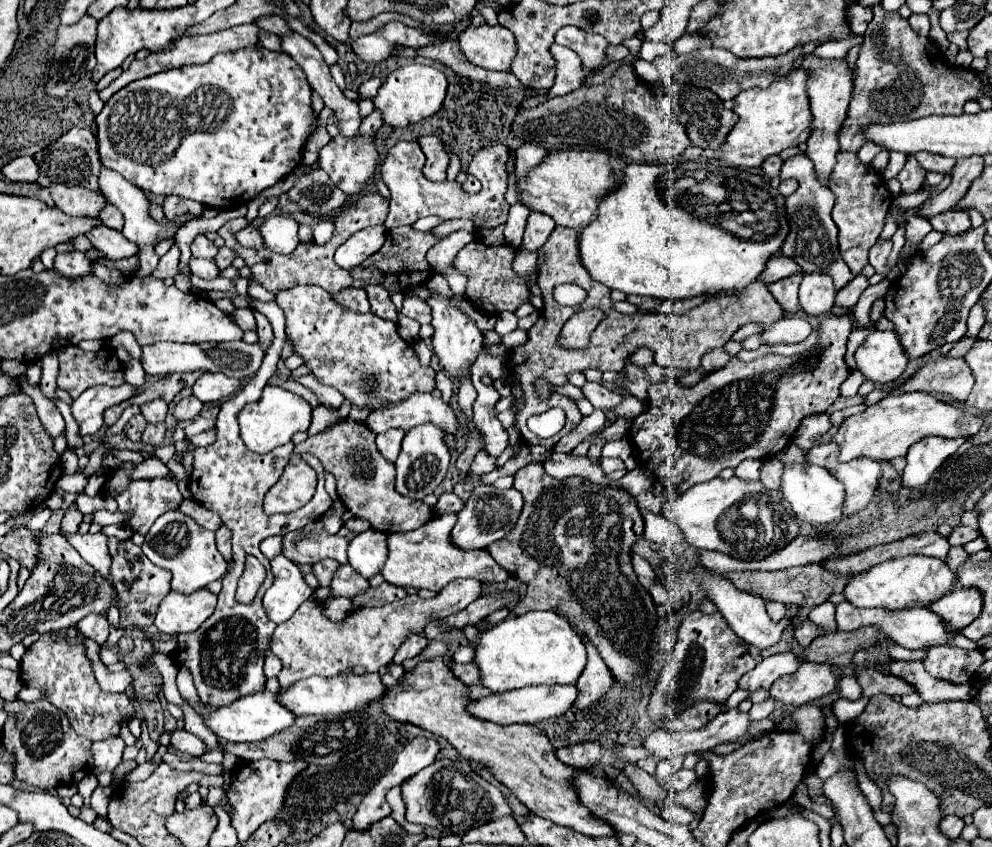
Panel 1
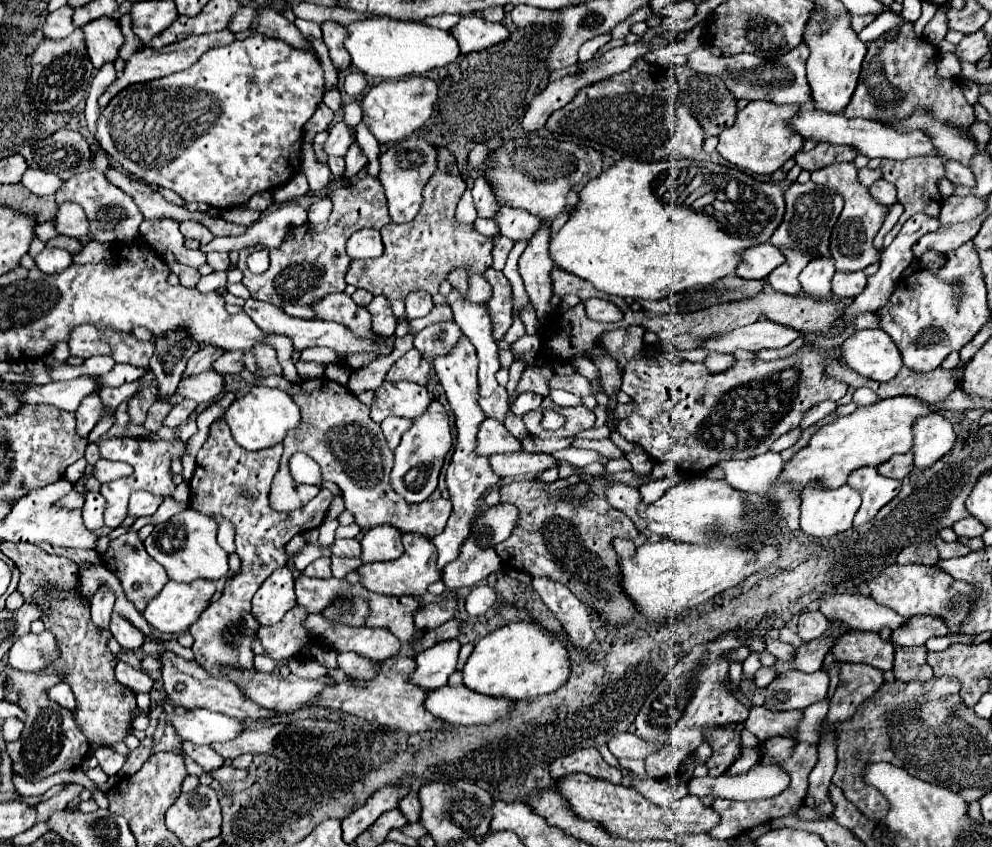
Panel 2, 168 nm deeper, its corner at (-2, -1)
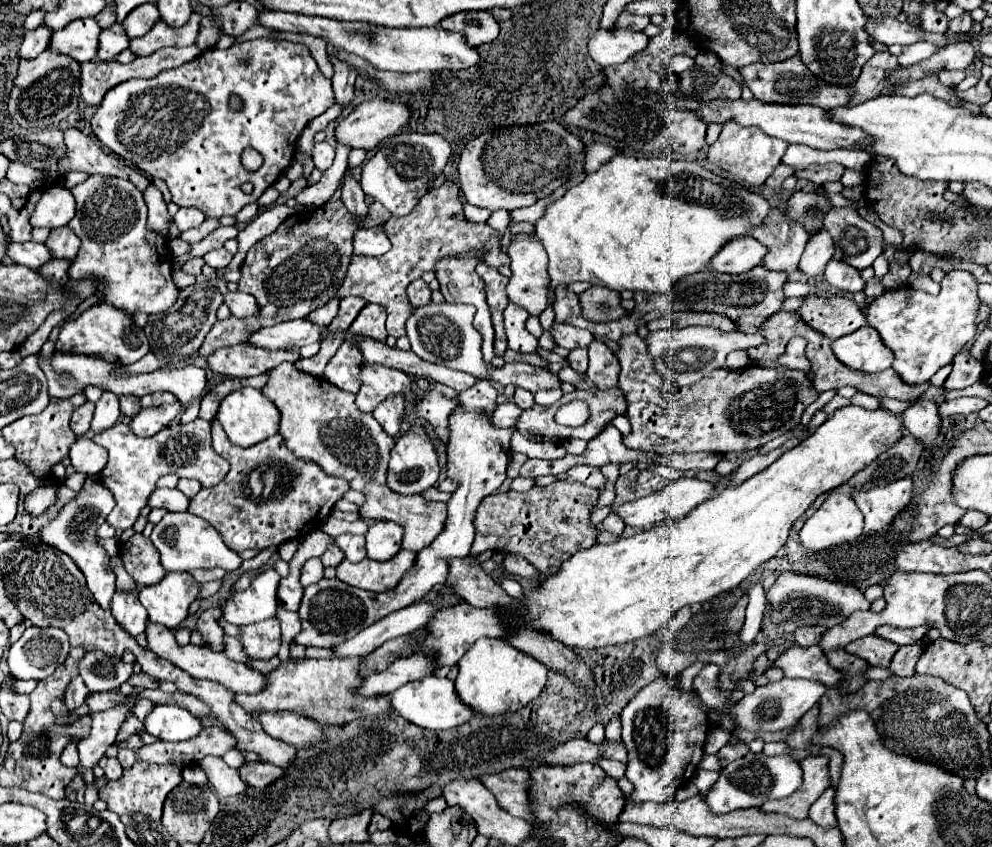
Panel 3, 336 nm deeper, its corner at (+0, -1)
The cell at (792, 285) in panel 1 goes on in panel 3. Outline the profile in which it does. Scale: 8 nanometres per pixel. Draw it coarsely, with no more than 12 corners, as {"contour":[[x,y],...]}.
{"contour":[[774,207],[748,235],[766,245],[766,269],[790,275],[808,241]]}

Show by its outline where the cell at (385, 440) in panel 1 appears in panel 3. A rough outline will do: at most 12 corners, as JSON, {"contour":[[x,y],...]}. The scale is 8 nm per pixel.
{"contour":[[404,397],[374,409],[374,419],[394,437],[404,419]]}

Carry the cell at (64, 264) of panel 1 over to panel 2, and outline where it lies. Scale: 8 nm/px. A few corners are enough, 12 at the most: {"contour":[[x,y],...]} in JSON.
{"contour":[[46,247],[34,257],[42,273],[58,273],[72,265],[64,249]]}

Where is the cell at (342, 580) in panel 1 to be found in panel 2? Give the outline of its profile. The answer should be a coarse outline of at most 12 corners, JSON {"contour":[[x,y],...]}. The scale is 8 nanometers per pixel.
{"contour":[[332,555],[332,575],[344,579],[362,561]]}

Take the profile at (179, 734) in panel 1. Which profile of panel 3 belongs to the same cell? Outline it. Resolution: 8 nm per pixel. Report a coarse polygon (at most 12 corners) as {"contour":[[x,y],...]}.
{"contour":[[204,757],[200,769],[224,797],[246,789],[238,771],[220,757]]}

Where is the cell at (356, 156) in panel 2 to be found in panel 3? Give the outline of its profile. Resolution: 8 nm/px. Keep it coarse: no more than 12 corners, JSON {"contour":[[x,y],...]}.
{"contour":[[352,169],[344,175],[342,201],[350,213],[364,217],[368,205]]}

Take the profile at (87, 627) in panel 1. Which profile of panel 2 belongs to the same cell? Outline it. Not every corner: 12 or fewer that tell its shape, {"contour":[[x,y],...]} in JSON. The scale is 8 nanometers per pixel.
{"contour":[[100,585],[90,601],[92,621],[108,627],[116,595]]}

